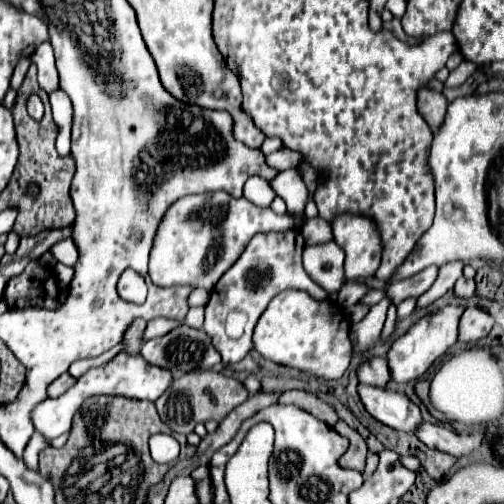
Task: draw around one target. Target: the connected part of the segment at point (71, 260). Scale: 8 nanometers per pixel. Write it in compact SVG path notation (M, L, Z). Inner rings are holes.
M60 241L60 243L52 245L50 253L54 255L54 259L56 259L58 263L64 263L64 265L70 265L70 267L74 267L76 261L78 261L78 249L76 249L74 243ZM70 245L72 245L72 247L70 247Z

